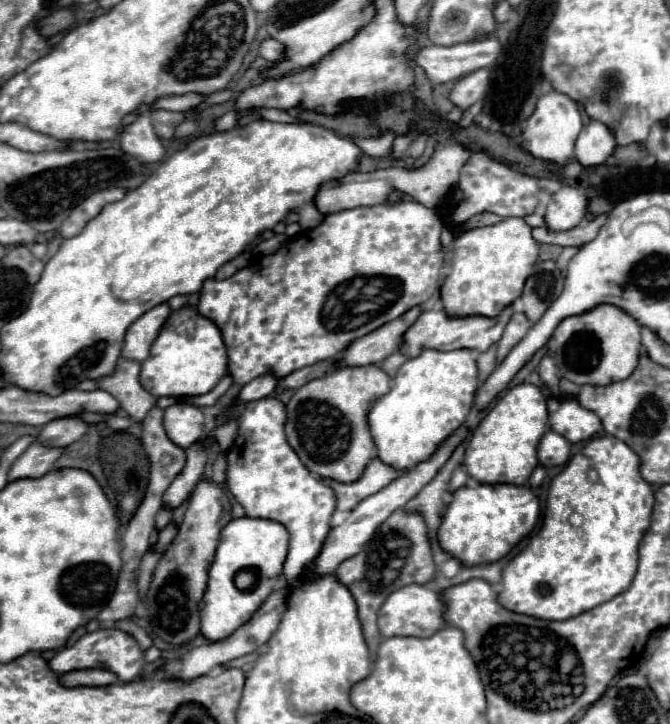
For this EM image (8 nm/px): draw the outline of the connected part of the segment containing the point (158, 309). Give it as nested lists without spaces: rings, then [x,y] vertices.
[[[164,302],[154,306],[146,314],[142,314],[126,332],[122,356],[128,360],[138,360],[138,362],[146,360],[150,354],[150,346],[158,338],[170,312],[172,312],[170,306]]]

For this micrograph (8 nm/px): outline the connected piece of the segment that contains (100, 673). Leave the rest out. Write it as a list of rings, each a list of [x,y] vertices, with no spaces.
[[[74,670],[60,676],[62,686],[110,686],[116,684],[118,678],[110,670]]]

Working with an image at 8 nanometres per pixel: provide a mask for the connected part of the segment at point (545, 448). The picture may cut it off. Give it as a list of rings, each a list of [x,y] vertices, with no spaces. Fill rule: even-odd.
[[[552,430],[544,434],[538,446],[538,462],[544,468],[550,468],[550,466],[566,464],[568,458],[570,458],[570,442]]]

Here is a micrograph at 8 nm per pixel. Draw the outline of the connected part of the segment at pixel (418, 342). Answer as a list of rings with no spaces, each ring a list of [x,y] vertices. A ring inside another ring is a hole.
[[[512,306],[504,308],[500,316],[496,318],[484,318],[484,316],[470,316],[470,318],[448,318],[442,310],[430,310],[430,312],[422,312],[418,316],[418,320],[404,332],[402,338],[402,346],[400,350],[404,350],[404,354],[408,358],[416,358],[416,354],[420,354],[420,350],[432,348],[432,350],[460,350],[460,348],[468,348],[468,350],[478,350],[478,352],[486,352],[492,344],[496,344],[502,338],[502,328],[506,328],[510,316],[512,316]]]

